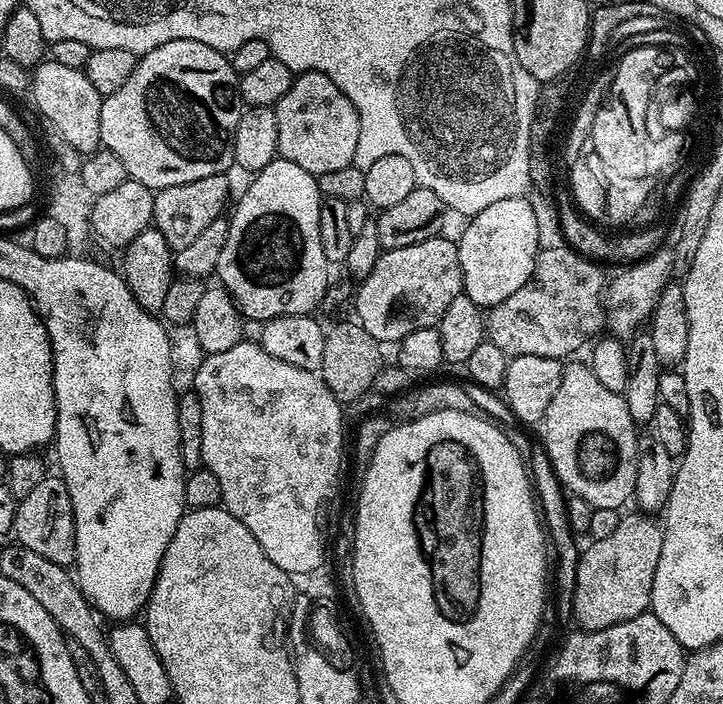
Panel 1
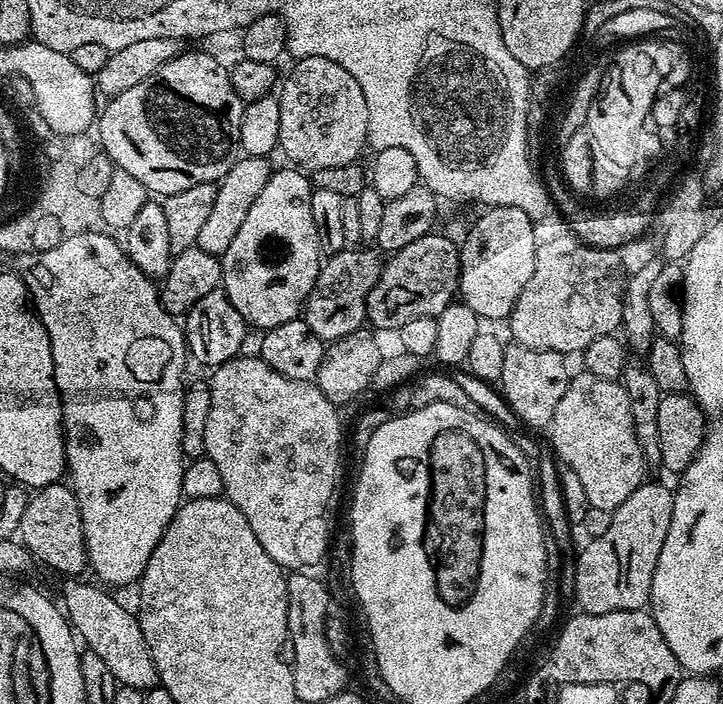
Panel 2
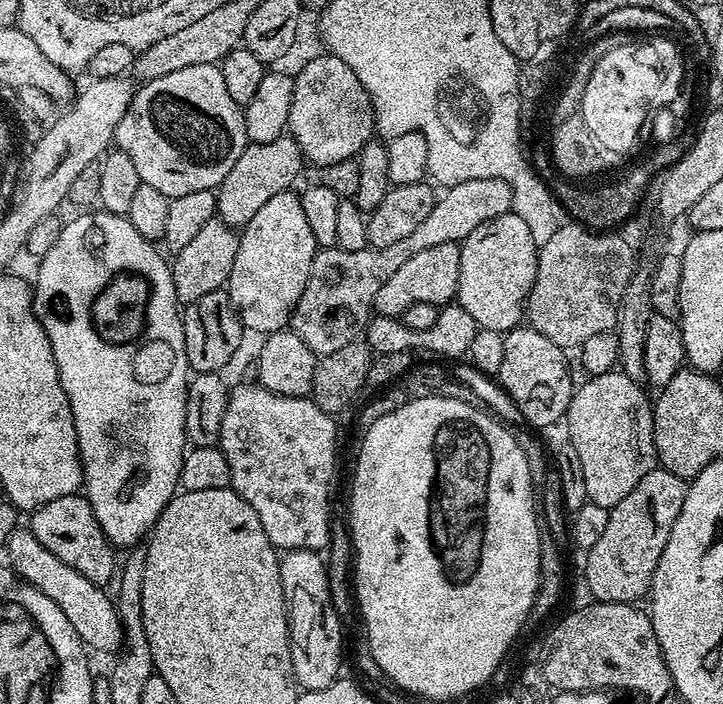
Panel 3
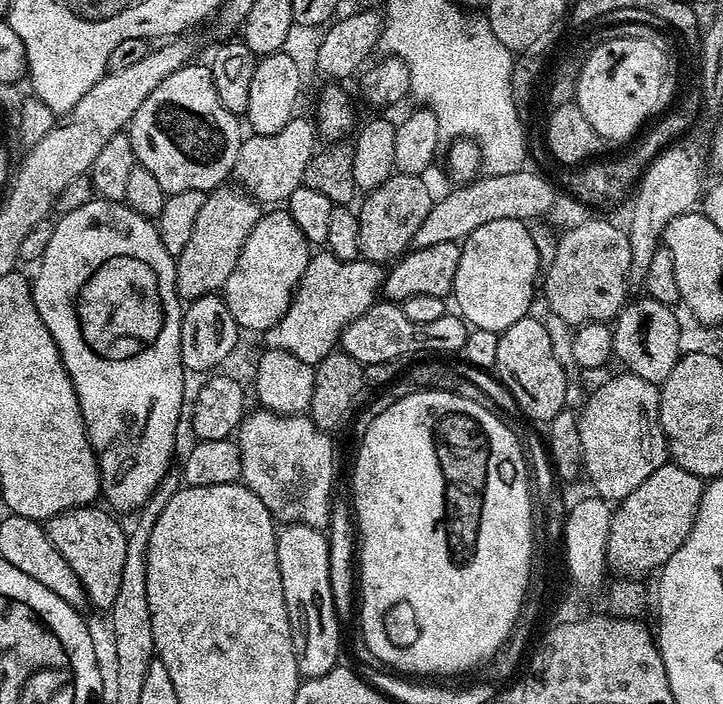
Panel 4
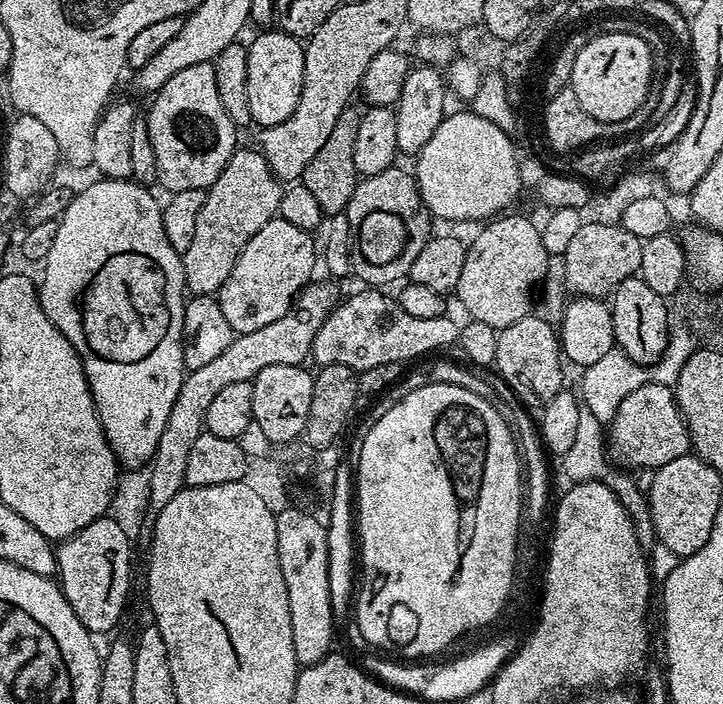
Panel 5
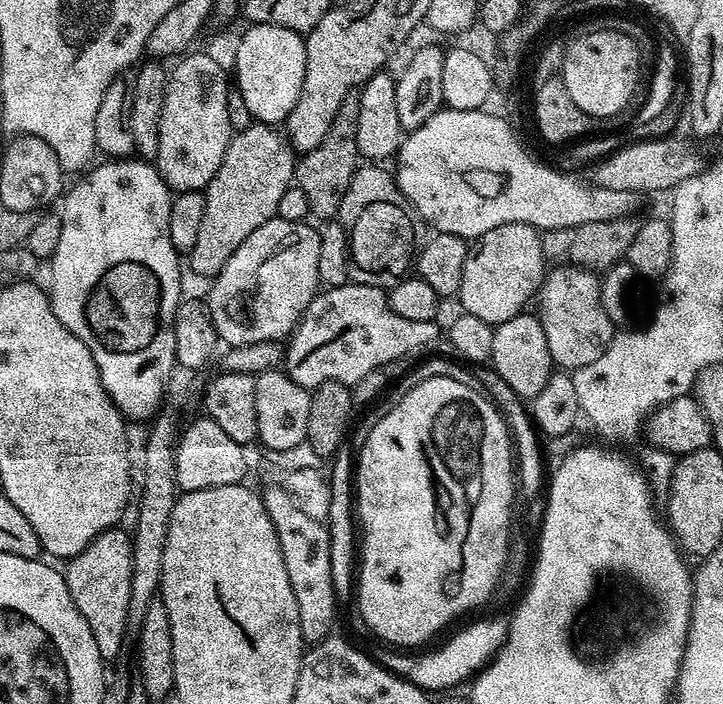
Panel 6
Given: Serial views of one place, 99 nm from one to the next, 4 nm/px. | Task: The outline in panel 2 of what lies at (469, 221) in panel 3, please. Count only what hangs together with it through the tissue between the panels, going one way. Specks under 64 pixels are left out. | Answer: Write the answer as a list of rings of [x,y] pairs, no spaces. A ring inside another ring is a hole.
[[[345,248],[321,263],[318,278],[302,309],[302,319],[320,340],[331,342],[345,337],[359,331],[365,323],[368,294],[381,276],[384,260],[375,249],[362,249]]]

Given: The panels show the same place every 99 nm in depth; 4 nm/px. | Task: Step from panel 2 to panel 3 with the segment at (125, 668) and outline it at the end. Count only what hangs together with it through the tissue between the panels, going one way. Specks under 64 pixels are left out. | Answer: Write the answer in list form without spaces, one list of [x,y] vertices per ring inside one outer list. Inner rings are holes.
[[[17,527],[16,532],[10,534],[6,551],[9,560],[7,563],[12,571],[27,584],[33,584],[42,594],[46,594],[46,598],[50,598],[50,602],[54,602],[54,606],[58,606],[62,614],[66,614],[70,626],[78,630],[78,638],[82,638],[82,642],[93,653],[116,654],[121,651],[124,631],[116,613],[113,597],[109,593],[107,596],[101,585],[90,582],[90,578],[82,578],[82,574],[78,574],[74,566],[66,566],[62,558],[50,554],[50,550],[46,550],[46,546],[42,546],[42,542],[38,542],[38,538],[34,538],[34,534],[27,527]]]

